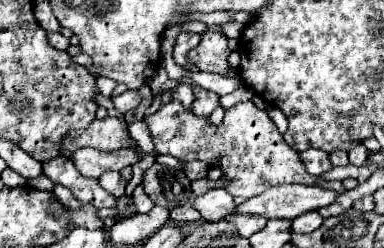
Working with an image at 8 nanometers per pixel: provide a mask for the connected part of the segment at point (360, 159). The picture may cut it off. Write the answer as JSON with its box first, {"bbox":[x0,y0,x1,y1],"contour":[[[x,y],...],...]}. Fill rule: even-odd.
{"bbox":[348,143,367,167],"contour":[[[353,143],[348,153],[351,164],[360,167],[366,163],[367,149],[363,143]]]}

